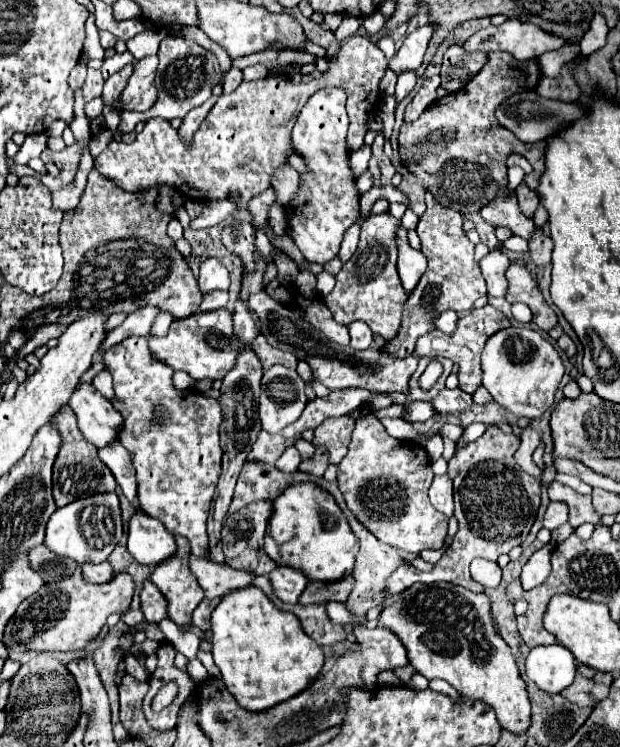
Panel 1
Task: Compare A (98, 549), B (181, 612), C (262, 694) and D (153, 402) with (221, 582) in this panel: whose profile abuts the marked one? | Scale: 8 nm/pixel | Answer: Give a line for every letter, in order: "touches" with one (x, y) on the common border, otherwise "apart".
A: apart
B: touches (195, 577)
C: touches (235, 589)
D: touches (197, 556)

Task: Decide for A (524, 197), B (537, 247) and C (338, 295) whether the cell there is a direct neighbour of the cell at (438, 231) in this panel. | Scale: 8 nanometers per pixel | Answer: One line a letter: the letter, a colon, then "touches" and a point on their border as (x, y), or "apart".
A: apart
B: apart
C: touches (400, 320)

